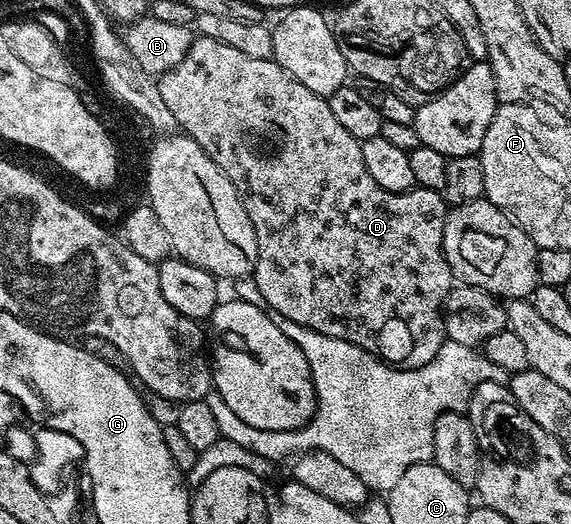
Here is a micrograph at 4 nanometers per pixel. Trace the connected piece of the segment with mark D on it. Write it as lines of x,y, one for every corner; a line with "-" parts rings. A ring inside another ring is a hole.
196,37
184,60
159,76
158,82
167,108
174,113
177,128
198,141
200,148
215,161
222,173
226,173
226,177
230,177
234,189
240,194
242,205
250,217
250,225
254,225
254,233
258,237
258,261
254,278
258,293
266,297
268,309
278,309
282,317
290,317
290,321
298,321
298,325
314,329
314,333
338,337
338,341
350,341
350,345
358,345
403,371
412,371
434,361
446,342
444,305
454,286
454,276
444,256
444,226
450,207
444,202
443,194
418,186
413,187
410,193
382,189
382,185
370,177
366,161
362,161
361,140
346,133
345,127
334,118
327,98
318,93
310,93
302,81
294,81
294,77
290,77
290,73
286,73
286,69
282,69
282,65
278,65
273,58
250,57
238,49
230,49
230,45
222,45
222,41

